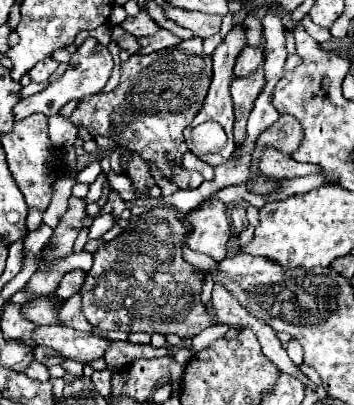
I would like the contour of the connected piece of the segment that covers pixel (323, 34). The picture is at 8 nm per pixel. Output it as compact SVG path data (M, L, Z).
M309 16L303 18L303 28L305 28L305 30L309 32L309 36L313 36L317 42L325 42L325 40L331 38L329 30L327 30L327 28L321 28L321 26L317 26L317 24L313 24Z

